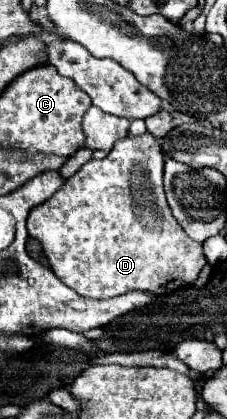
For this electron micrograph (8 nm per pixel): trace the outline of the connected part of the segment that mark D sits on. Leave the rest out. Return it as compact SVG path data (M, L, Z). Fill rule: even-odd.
M145 132L141 136L127 136L119 142L115 142L115 146L107 152L107 156L103 160L89 160L87 164L83 164L71 178L65 180L63 188L59 188L51 198L47 198L43 204L39 204L31 210L31 214L27 218L27 230L33 238L37 238L41 242L53 274L63 284L67 284L71 290L75 290L81 296L103 300L103 298L121 296L121 294L127 294L133 290L151 290L155 294L169 294L181 286L189 286L199 276L201 268L207 264L207 258L203 254L203 244L199 244L197 240L191 240L171 214L171 208L169 208L169 204L165 200L165 192L163 192L163 162L165 160L163 160L163 152L161 152L161 142L153 134Z

